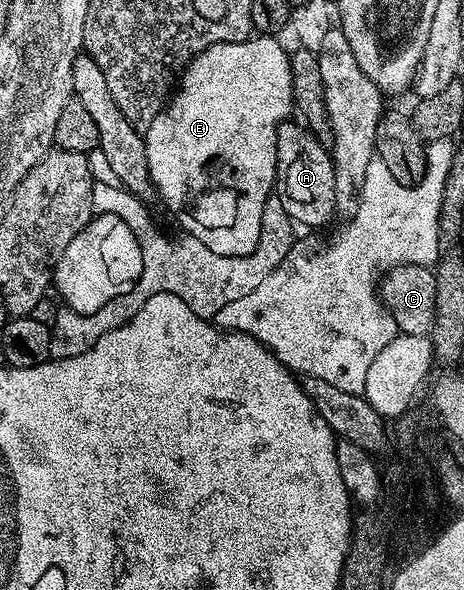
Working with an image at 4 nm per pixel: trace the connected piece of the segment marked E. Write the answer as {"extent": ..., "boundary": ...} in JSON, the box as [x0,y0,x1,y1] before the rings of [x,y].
{"extent":[144,35,294,255],"boundary":[[[258,35],[244,41],[235,43],[217,43],[208,49],[204,49],[199,55],[195,55],[186,64],[173,92],[172,98],[165,108],[152,121],[150,128],[144,132],[146,140],[146,152],[148,153],[148,169],[154,182],[157,198],[166,202],[168,210],[174,214],[174,219],[183,228],[185,234],[199,239],[212,253],[221,255],[250,255],[256,249],[260,237],[264,234],[262,218],[264,217],[264,205],[272,198],[278,178],[278,158],[276,157],[276,137],[278,127],[287,122],[294,111],[294,94],[292,93],[292,69],[290,68],[291,52],[285,51],[278,44],[277,38],[268,35]]]}

